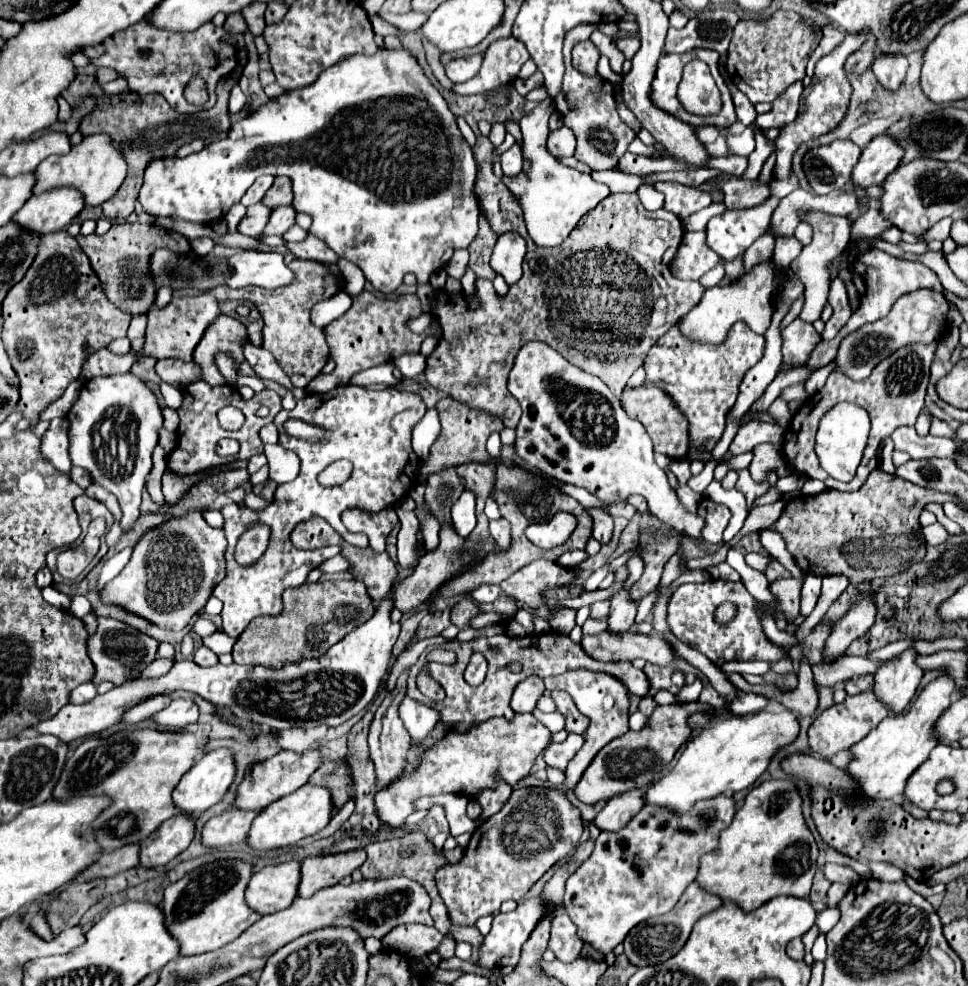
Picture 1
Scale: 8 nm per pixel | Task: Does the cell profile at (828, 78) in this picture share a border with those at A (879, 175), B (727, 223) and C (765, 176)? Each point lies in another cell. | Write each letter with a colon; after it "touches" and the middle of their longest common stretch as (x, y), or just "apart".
A: apart
B: touches (783, 178)
C: touches (775, 163)

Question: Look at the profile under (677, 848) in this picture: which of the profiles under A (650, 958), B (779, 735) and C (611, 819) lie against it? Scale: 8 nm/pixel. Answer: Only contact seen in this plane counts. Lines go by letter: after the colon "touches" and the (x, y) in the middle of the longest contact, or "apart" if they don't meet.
A: touches (660, 915)
B: touches (690, 809)
C: touches (626, 823)

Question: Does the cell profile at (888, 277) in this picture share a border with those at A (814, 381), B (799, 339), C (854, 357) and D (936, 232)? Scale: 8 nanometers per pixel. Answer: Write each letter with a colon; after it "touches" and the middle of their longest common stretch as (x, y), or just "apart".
A: touches (825, 365)
B: touches (812, 351)
C: touches (886, 315)
D: apart

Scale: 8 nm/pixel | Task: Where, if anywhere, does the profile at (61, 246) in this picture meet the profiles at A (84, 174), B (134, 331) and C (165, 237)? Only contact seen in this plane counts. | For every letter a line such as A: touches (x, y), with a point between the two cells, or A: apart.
A: apart
B: touches (128, 327)
C: touches (99, 280)

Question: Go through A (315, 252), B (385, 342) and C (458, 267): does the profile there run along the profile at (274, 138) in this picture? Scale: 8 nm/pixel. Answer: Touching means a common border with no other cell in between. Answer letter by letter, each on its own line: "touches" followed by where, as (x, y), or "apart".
A: touches (325, 244)
B: touches (382, 294)
C: touches (452, 255)

